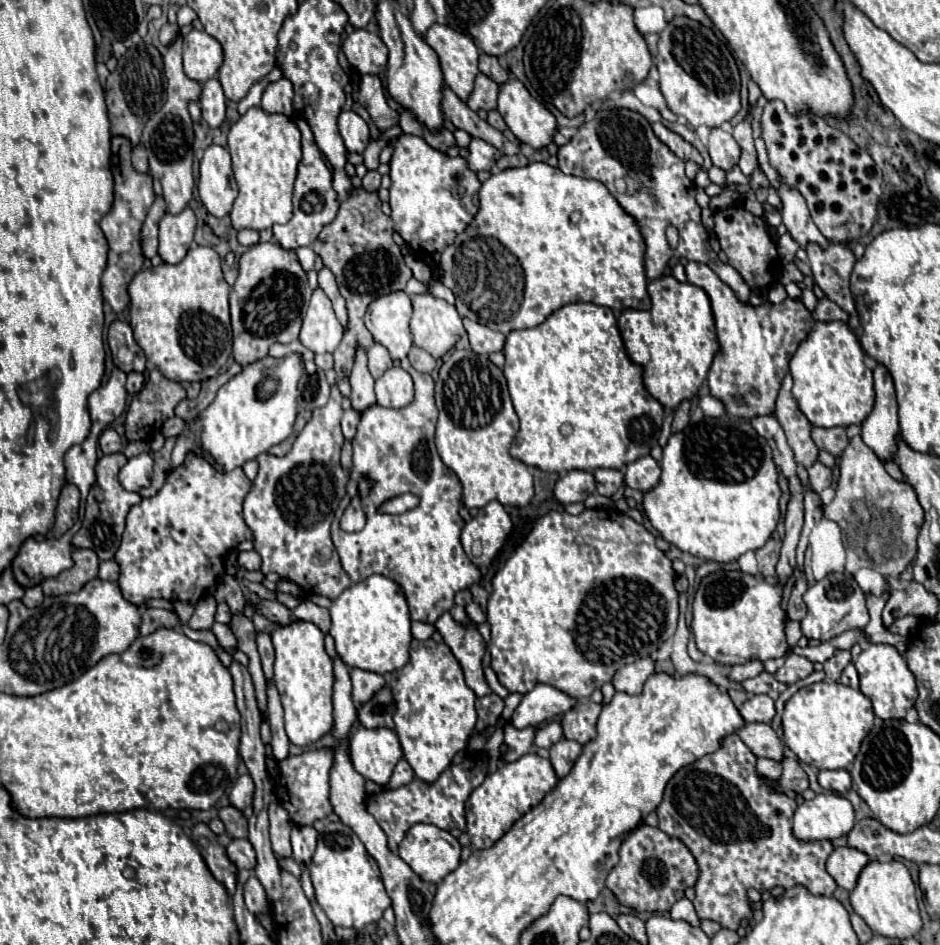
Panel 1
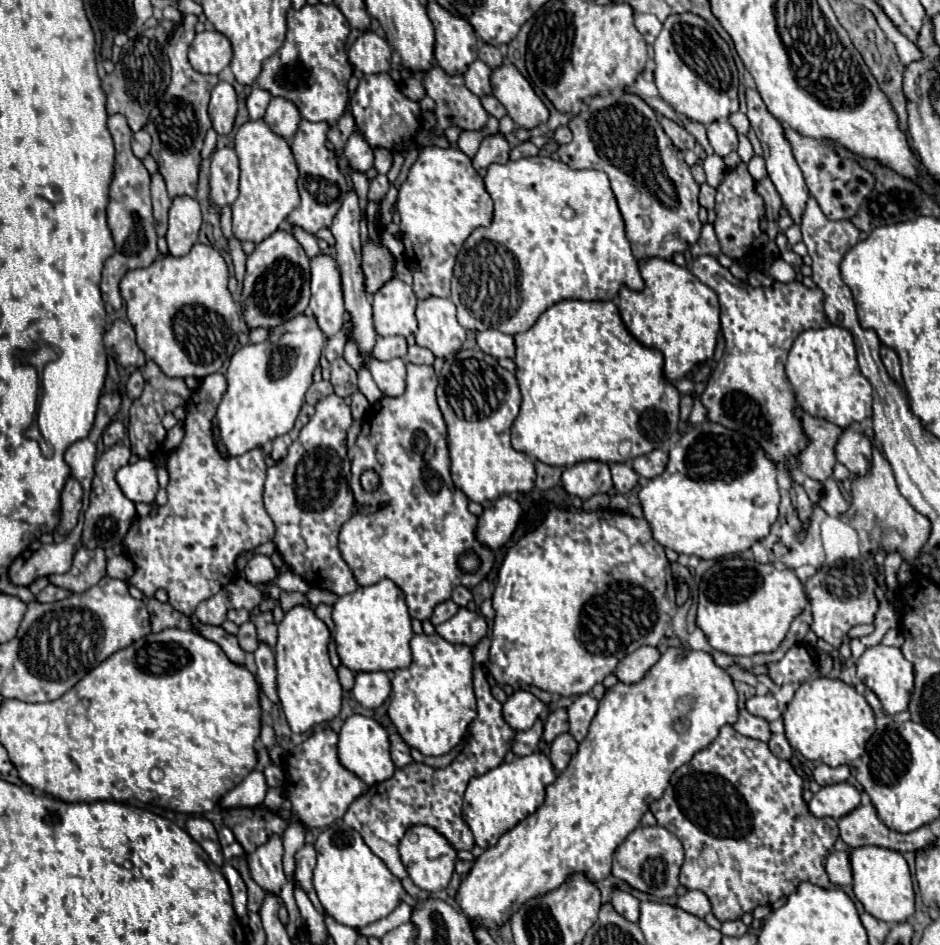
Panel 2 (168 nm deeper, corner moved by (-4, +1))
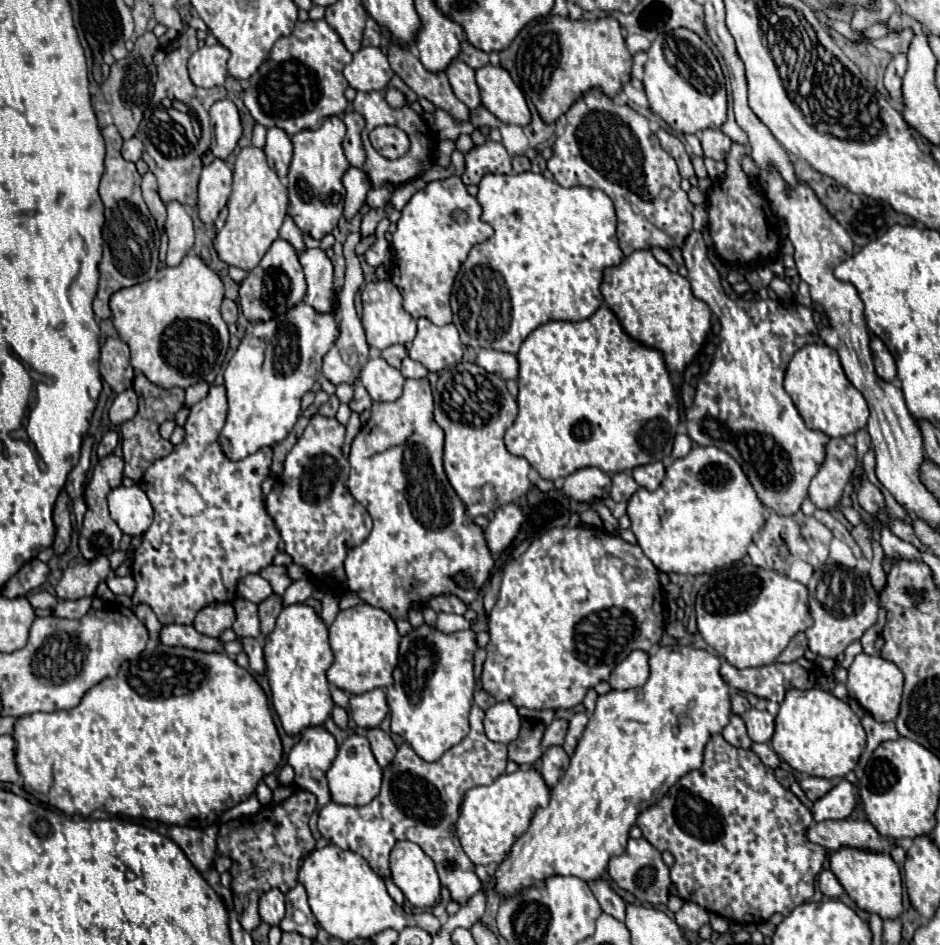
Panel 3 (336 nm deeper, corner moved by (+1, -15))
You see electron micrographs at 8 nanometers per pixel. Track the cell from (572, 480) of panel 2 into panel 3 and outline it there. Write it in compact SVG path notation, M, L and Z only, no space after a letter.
M581 468L571 476L567 476L563 484L563 492L577 502L607 498L609 490L611 490L611 478L599 468Z

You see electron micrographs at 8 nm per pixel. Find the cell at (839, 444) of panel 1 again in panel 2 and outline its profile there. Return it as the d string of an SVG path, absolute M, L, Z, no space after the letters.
M850 428L842 430L840 438L836 440L834 452L836 460L842 462L852 474L868 474L872 460L872 444L864 434Z

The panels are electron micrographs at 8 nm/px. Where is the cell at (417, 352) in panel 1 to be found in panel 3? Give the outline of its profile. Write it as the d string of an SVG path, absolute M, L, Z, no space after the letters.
M409 356L403 360L403 364L401 364L401 374L405 376L405 378L425 378L429 372L427 372L427 368L423 366L423 364L419 364L419 362L415 362L415 360L411 360Z

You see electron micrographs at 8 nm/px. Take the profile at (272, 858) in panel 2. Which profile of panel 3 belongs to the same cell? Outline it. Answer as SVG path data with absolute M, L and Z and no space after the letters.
M269 890L259 900L259 914L269 926L279 926L285 916L285 900L279 890Z

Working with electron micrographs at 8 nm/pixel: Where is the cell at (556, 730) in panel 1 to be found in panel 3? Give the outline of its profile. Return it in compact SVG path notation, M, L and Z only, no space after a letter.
M555 718L555 720L547 726L547 730L545 730L545 736L543 736L543 748L555 746L555 744L563 744L565 734L567 734L567 728L569 728L569 722L567 722L567 720Z

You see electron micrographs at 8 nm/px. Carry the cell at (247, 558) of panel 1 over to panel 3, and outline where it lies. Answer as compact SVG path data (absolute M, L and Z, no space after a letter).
M249 574L245 576L239 586L237 586L237 594L243 596L245 600L253 602L253 604L261 604L265 598L271 596L271 586L267 580L263 580L259 574Z

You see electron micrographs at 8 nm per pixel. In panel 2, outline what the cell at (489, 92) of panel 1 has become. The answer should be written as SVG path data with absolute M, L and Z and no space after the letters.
M480 60L472 62L472 64L468 66L468 72L464 74L464 80L466 80L468 90L470 90L472 94L480 96L480 98L490 96L490 94L492 94L490 74L492 74L492 70L490 70L484 62L480 62Z

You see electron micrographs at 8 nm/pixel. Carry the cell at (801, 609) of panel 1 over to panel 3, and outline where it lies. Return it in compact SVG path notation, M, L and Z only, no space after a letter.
M799 632L797 636L791 638L789 646L779 654L777 660L779 662L795 662L797 658L801 658L805 654L805 650L807 650L807 638L803 632Z

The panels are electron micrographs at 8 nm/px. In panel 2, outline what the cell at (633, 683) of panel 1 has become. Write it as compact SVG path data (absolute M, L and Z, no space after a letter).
M642 646L636 652L632 652L630 656L626 656L624 660L620 660L614 674L624 684L636 684L648 674L648 668L652 668L656 664L656 660L660 660L658 648Z

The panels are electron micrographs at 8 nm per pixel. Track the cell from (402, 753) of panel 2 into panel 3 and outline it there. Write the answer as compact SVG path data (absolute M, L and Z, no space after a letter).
M371 728L371 730L367 732L367 738L369 738L369 742L371 742L371 750L373 750L373 756L377 758L379 766L385 768L385 766L393 760L395 752L397 752L395 742L393 742L391 736L385 734L381 728Z

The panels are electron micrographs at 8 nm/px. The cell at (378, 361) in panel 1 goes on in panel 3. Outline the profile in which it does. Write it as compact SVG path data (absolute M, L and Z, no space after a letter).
M395 344L395 346L385 348L385 350L381 352L381 356L383 356L391 366L399 368L399 366L401 366L401 360L407 356L407 350L405 350L403 344Z

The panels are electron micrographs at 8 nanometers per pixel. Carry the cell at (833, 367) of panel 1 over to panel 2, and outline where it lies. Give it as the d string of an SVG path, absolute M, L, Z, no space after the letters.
M828 324L802 332L790 348L786 374L804 412L824 418L840 428L872 416L872 386L862 376L856 360L856 344L846 328Z

